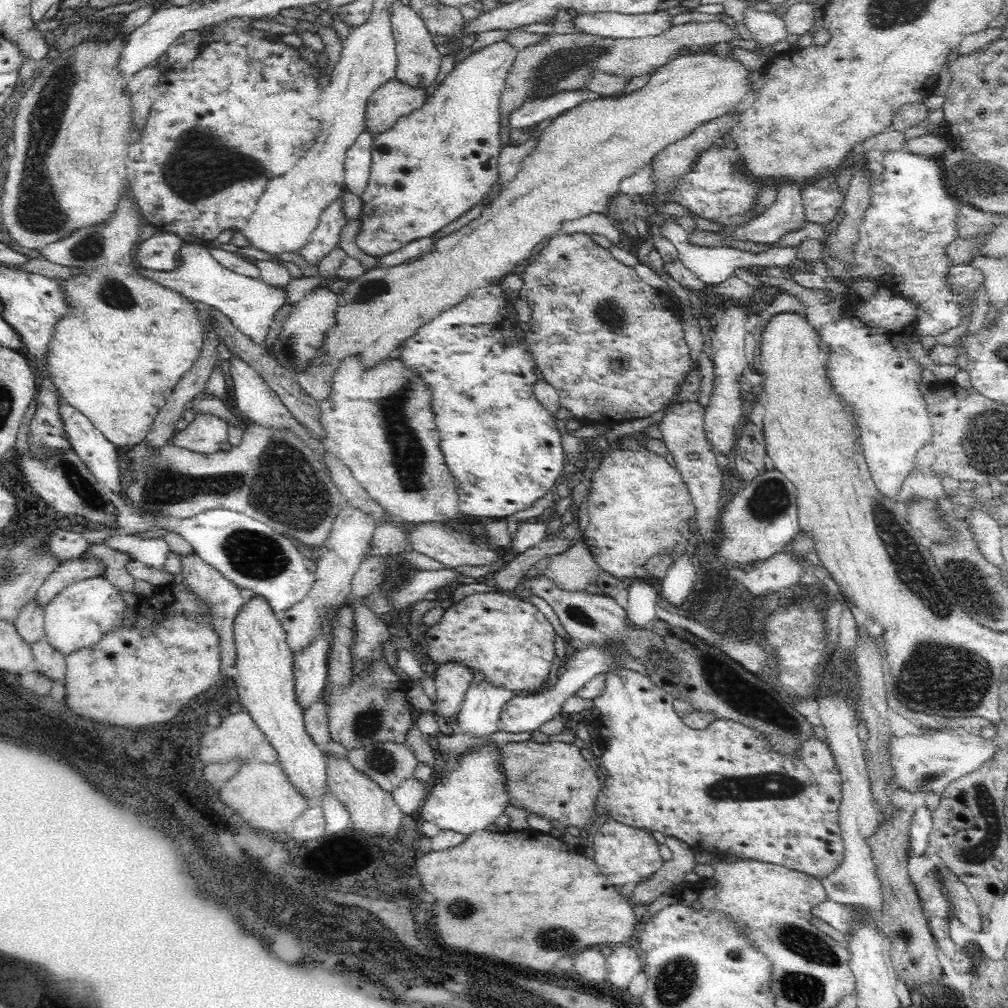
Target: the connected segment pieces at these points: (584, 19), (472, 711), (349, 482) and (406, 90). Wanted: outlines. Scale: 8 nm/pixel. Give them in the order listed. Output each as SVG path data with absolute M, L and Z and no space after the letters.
M668 10L644 14L596 12L580 14L573 21L586 35L614 39L656 37L674 27L674 15Z
M483 679L481 682L470 683L465 690L464 696L460 703L460 708L455 716L454 726L460 726L466 732L472 732L476 736L488 737L497 732L496 723L500 721L501 706L506 704L508 699L511 699L514 694L518 694L515 690L500 687L490 683L488 679Z
M327 451L326 455L327 467L331 469L332 479L338 483L340 491L343 492L344 501L348 501L351 505L361 506L364 510L369 510L378 520L381 517L380 509L372 503L363 488L354 480L349 469L342 465L338 459L334 459Z
M396 78L387 80L367 100L366 128L372 134L382 132L400 116L422 109L426 99L426 87L409 85Z

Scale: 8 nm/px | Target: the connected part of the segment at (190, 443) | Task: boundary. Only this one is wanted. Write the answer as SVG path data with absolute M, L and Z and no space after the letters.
M196 416L183 431L173 436L170 446L196 453L220 452L219 443L228 440L227 423L211 416Z

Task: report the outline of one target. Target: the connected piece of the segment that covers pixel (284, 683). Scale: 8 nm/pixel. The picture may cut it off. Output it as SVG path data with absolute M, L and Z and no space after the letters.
M252 598L236 616L234 640L236 688L240 702L246 706L265 737L270 738L292 783L300 787L308 798L319 798L327 782L326 765L321 755L322 747L310 737L304 722L304 707L296 698L293 652L279 617L270 612L270 607L262 599Z

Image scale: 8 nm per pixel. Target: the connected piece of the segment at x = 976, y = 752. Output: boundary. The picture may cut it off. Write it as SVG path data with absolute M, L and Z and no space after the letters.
M936 731L934 736L917 736L908 734L892 738L892 767L896 776L893 786L900 786L910 792L924 790L940 794L957 778L979 770L988 760L992 760L1000 752L1000 744L995 738L986 739L980 735L980 740L960 740L952 738L946 731Z

